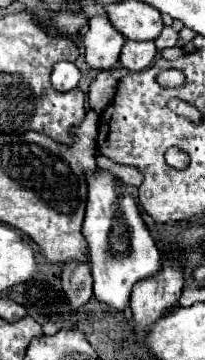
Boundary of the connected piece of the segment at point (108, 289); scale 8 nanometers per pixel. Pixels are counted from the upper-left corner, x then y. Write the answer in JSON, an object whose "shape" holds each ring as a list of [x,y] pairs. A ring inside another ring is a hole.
{"shape":[[[95,169],[87,175],[89,191],[87,191],[87,213],[83,221],[83,235],[89,243],[91,257],[91,275],[93,275],[93,293],[99,301],[109,307],[123,311],[129,305],[131,287],[145,277],[155,275],[161,269],[161,253],[141,219],[139,207],[135,199],[127,193],[125,185],[113,177],[111,171]],[[115,239],[125,239],[127,249],[115,251]]]}

